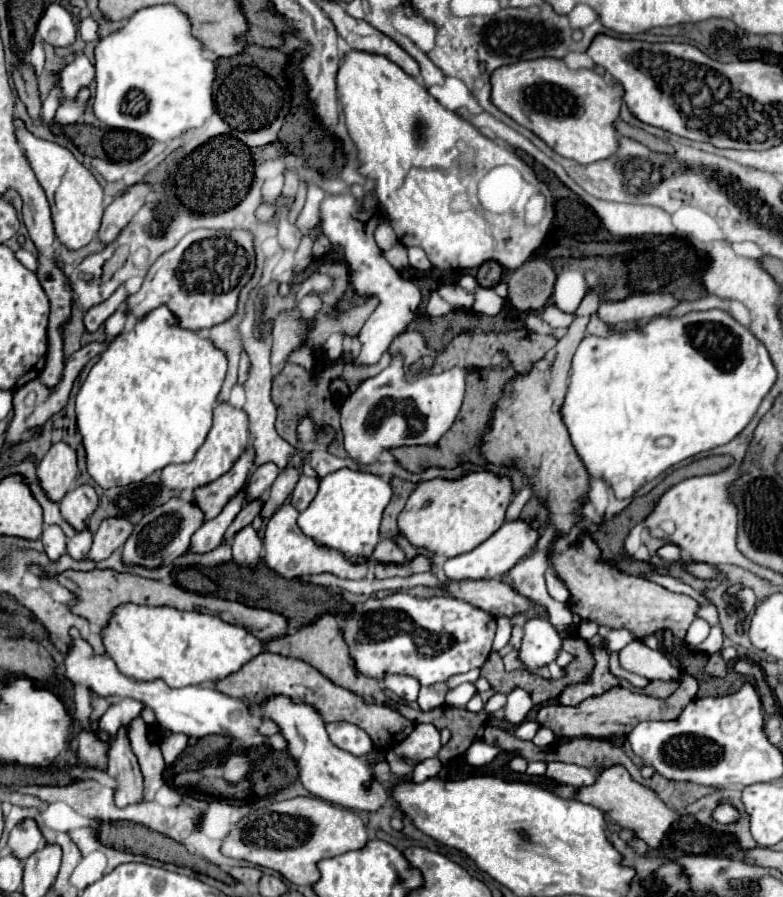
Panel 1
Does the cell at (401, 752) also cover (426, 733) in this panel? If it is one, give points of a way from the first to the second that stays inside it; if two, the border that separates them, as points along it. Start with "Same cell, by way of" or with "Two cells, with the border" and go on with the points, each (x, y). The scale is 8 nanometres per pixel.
Same cell, by way of (415, 744)

